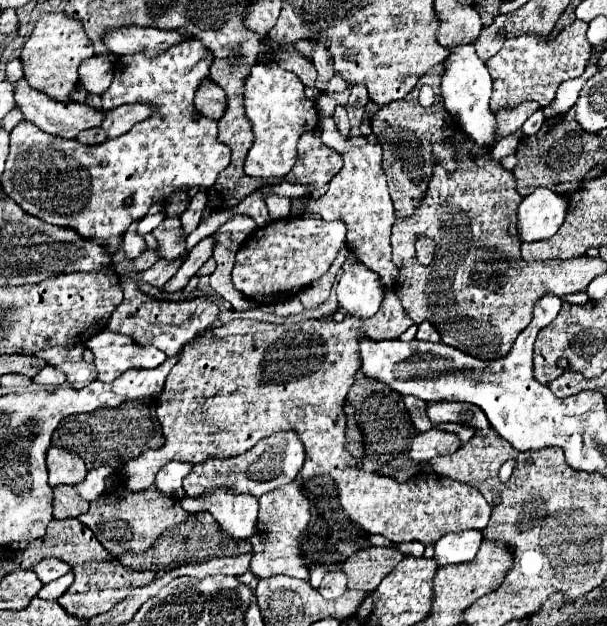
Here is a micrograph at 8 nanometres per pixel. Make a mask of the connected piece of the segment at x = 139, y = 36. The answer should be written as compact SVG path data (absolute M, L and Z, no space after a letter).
M116 27L104 35L108 51L116 57L144 53L146 57L156 57L180 43L184 37L178 31L162 31L154 27Z

